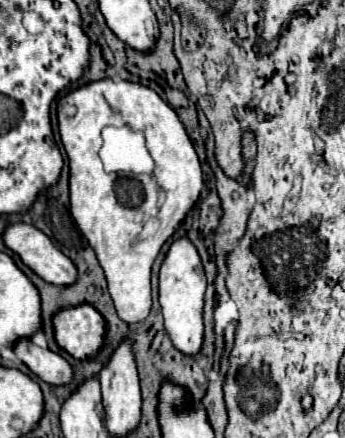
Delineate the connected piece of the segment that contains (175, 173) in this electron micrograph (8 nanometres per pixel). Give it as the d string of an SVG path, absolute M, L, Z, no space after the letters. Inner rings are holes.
M103 78L71 90L61 100L61 106L65 104L75 108L73 116L59 112L61 144L69 158L71 216L97 254L119 318L141 322L151 310L151 266L203 188L199 158L177 114L157 92L143 84ZM105 126L129 126L143 132L149 142L149 152L157 166L151 176L135 178L143 186L143 202L139 206L123 206L115 192L117 176L103 170L98 153L103 146L101 130Z

